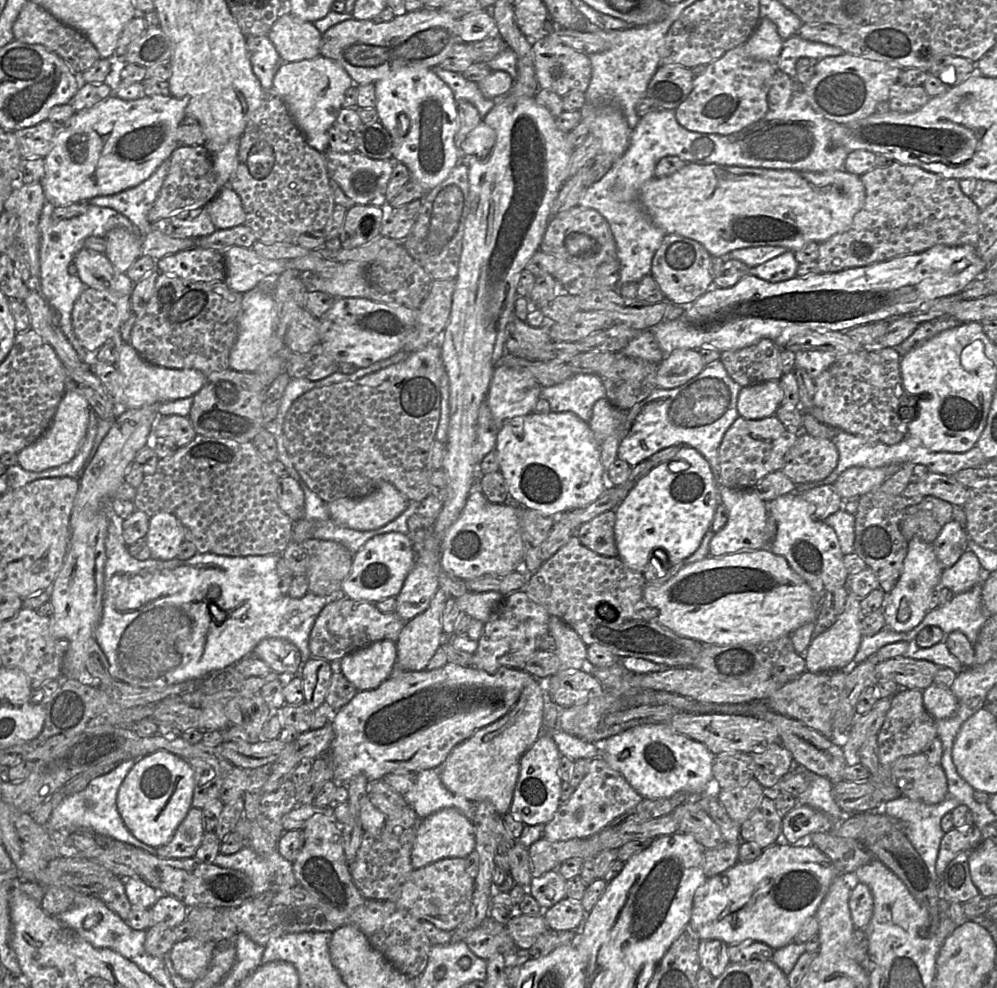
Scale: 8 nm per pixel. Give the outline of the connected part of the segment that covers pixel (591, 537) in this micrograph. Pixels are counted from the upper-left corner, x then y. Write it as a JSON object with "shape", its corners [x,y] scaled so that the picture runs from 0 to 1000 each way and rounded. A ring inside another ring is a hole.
{"shape":[[[608,517],[584,530],[578,536],[578,541],[583,551],[595,559],[603,563],[619,564],[620,557],[616,541],[617,526],[617,517]]]}

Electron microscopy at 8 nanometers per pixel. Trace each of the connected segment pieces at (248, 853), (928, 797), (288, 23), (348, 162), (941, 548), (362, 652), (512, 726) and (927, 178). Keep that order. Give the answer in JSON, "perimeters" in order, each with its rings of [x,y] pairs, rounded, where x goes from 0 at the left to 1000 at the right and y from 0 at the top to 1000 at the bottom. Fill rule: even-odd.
{"perimeters":[[[[246,856],[233,865],[226,866],[220,863],[215,874],[247,885],[252,892],[253,908],[268,902],[279,905],[299,895],[294,874],[285,869],[279,861],[262,866],[250,856]]],[[[927,762],[902,766],[894,774],[894,784],[905,806],[914,810],[942,814],[952,804],[945,775],[934,774]]],[[[284,10],[268,35],[281,56],[283,63],[313,60],[321,56],[323,34],[314,22],[304,21]]],[[[330,150],[325,154],[325,158],[331,181],[335,181],[356,206],[379,210],[388,206],[387,193],[396,166],[394,161],[372,161],[357,152],[343,155]]],[[[955,525],[947,531],[935,550],[945,576],[956,573],[970,558],[970,547],[969,536],[959,526]]],[[[382,648],[345,664],[342,681],[359,699],[375,698],[391,685],[397,669],[397,650]]],[[[535,688],[506,726],[453,759],[441,774],[442,791],[449,801],[474,813],[490,812],[502,825],[511,822],[522,781],[522,769],[545,743],[545,694],[545,689]]],[[[899,163],[889,170],[878,169],[863,181],[869,195],[867,207],[850,234],[821,246],[818,264],[823,276],[871,269],[942,247],[979,250],[984,213],[964,193],[962,182]]]]}

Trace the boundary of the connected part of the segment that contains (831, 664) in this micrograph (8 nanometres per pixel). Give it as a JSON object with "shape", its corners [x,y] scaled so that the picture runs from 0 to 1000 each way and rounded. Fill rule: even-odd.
{"shape":[[[851,599],[846,619],[842,622],[838,631],[813,649],[806,662],[809,680],[823,681],[847,677],[852,678],[854,676],[856,666],[862,658],[866,645],[864,631],[867,623],[863,617],[865,606],[858,600]]]}

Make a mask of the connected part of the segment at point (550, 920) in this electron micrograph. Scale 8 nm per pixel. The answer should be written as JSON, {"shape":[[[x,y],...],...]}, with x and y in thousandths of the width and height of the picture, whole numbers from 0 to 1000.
{"shape":[[[564,910],[553,919],[545,921],[545,927],[550,940],[564,942],[577,942],[586,933],[589,924],[583,912]]]}

